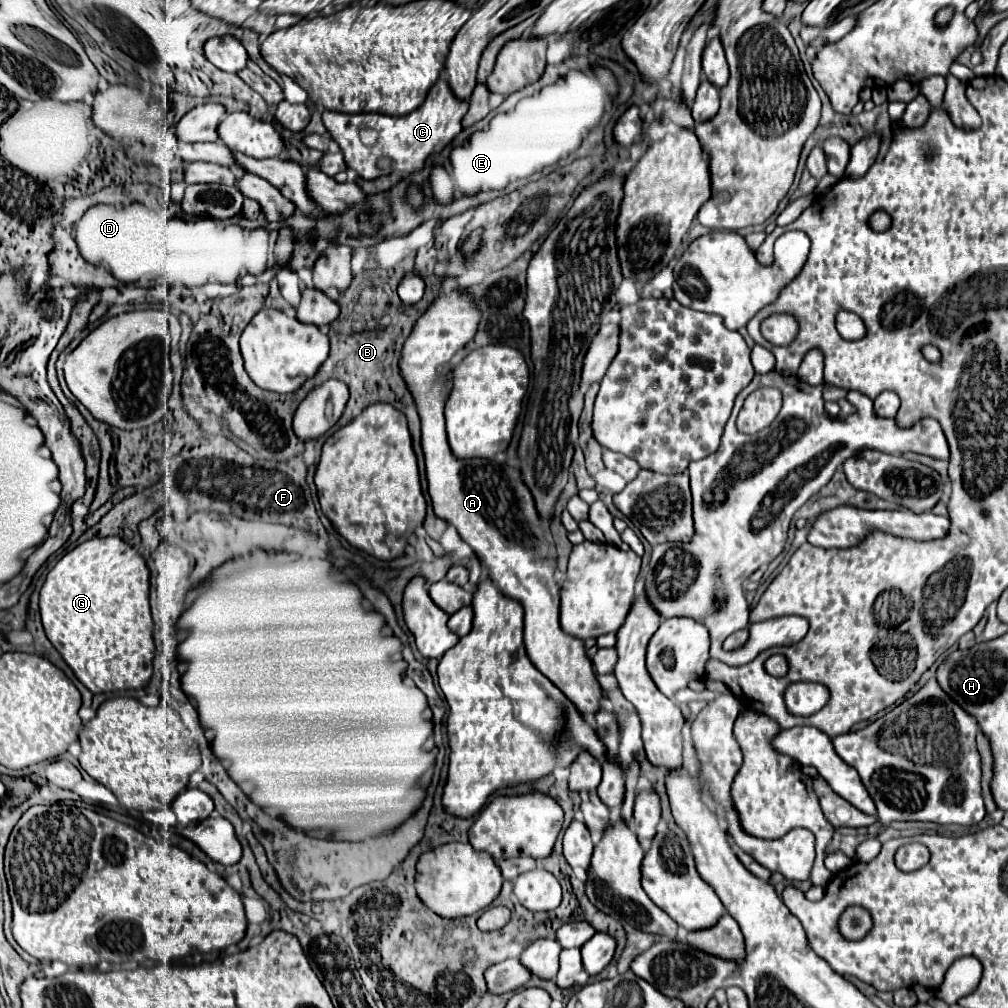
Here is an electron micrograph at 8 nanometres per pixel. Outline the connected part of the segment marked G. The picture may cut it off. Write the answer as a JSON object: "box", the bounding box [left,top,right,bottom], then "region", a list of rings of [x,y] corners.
{"box":[40,537,154,691],"region":[[[120,537],[90,539],[66,553],[40,589],[46,637],[92,691],[140,689],[150,681],[154,637],[150,615],[150,569],[142,555]]]}

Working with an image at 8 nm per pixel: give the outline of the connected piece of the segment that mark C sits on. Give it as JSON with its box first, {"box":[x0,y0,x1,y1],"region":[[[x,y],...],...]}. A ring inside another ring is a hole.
{"box":[322,77,470,179],"region":[[[440,77],[428,91],[426,101],[404,117],[390,117],[378,113],[336,113],[324,111],[322,119],[326,129],[330,131],[332,139],[340,145],[344,159],[350,169],[354,169],[364,179],[376,179],[390,171],[400,171],[402,175],[410,175],[412,171],[422,169],[428,155],[442,151],[460,131],[462,131],[462,117],[470,107],[468,99],[454,97],[448,81]],[[388,157],[392,165],[388,169],[378,167],[378,159]]]}

